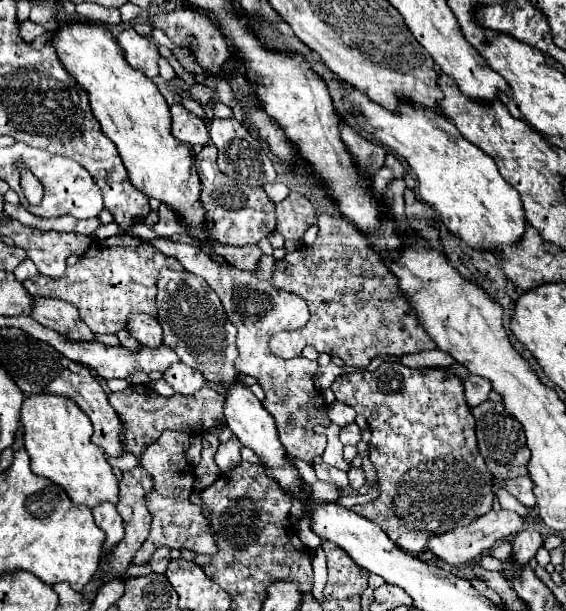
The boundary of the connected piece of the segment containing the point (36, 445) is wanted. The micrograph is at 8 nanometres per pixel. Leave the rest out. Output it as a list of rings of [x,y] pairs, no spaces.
[[[40,395],[26,397],[20,411],[24,445],[32,461],[32,471],[64,487],[74,503],[94,507],[110,501],[118,503],[118,479],[106,461],[106,453],[92,443],[92,423],[86,413],[68,397]]]

